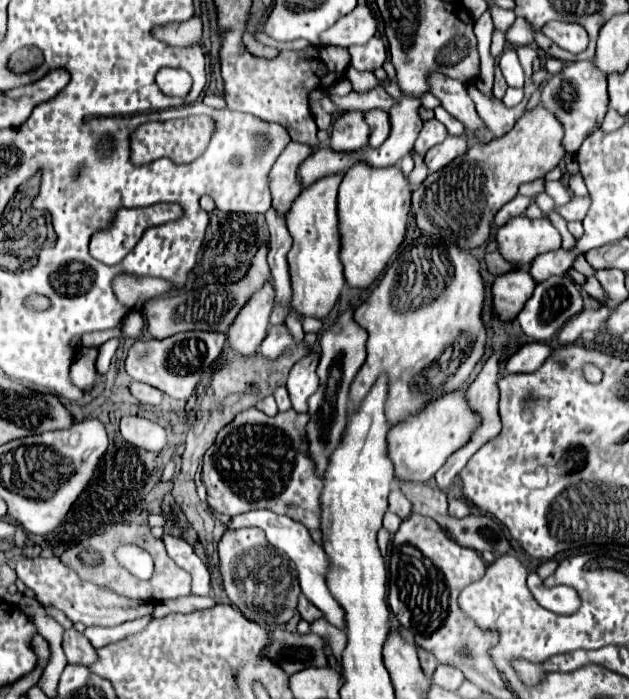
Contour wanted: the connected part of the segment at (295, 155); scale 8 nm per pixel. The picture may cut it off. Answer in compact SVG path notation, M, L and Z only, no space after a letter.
M291 142L275 160L269 172L269 186L271 186L273 208L277 216L283 216L289 210L293 198L301 192L301 184L297 180L297 168L311 152L313 152L311 146Z

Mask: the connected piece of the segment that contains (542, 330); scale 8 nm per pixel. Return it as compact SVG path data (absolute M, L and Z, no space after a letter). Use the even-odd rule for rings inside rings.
M567 274L565 276L551 276L551 278L537 284L533 296L527 300L527 304L521 310L521 314L517 316L517 320L529 338L539 340L539 342L549 342L563 328L563 324L569 318L573 318L575 314L579 314L581 310L583 310L583 298L581 298L579 286Z

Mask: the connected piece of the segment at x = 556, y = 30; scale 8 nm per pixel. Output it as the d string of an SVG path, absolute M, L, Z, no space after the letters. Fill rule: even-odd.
M547 22L543 26L543 34L551 40L555 40L557 46L569 52L583 52L587 48L587 32L579 24L567 24L567 22Z

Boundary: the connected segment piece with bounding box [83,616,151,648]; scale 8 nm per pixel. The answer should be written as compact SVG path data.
M143 616L143 618L137 618L137 620L133 620L133 622L119 624L119 626L115 626L115 628L99 628L99 626L91 628L91 626L89 626L89 628L85 628L83 636L91 642L93 648L101 648L101 646L105 646L105 644L109 644L109 642L121 640L121 638L125 638L125 636L129 636L129 634L135 634L135 632L143 630L143 628L149 624L149 620L151 620L151 616Z

